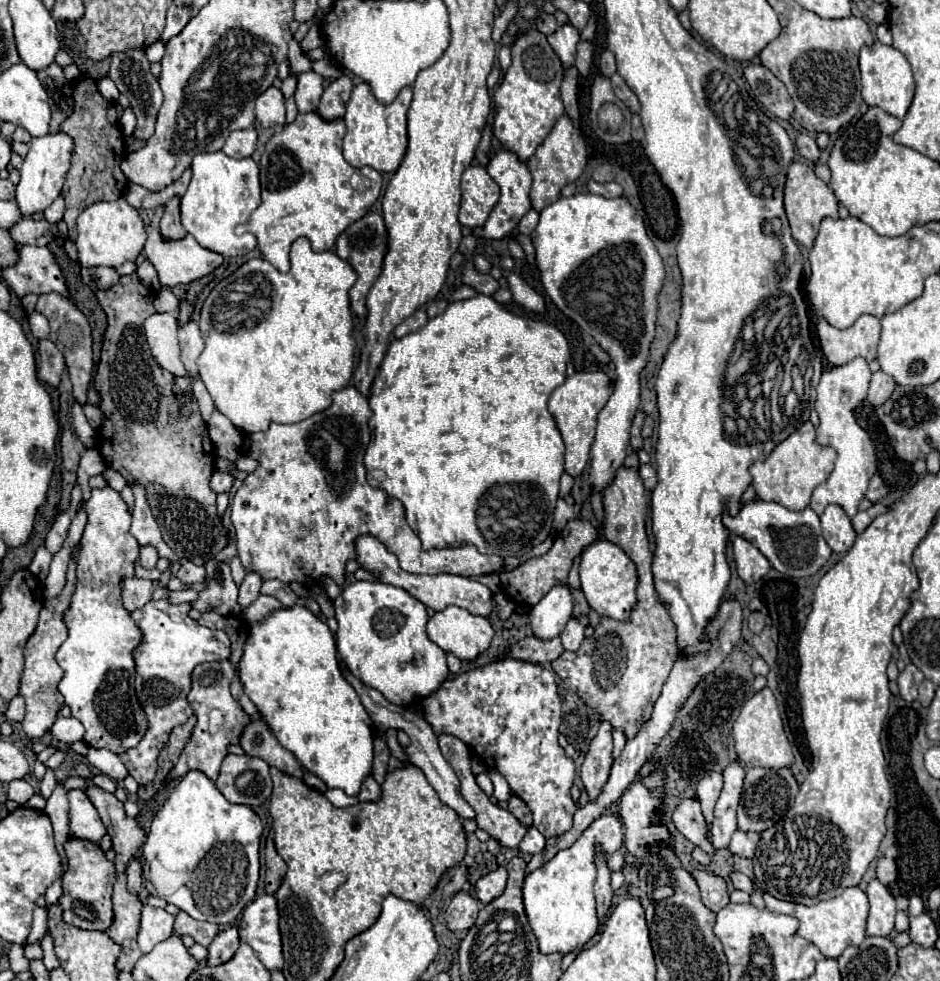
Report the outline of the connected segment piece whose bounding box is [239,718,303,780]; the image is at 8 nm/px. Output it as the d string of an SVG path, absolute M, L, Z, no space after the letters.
M255 718L245 726L239 738L239 746L245 750L247 756L263 758L269 766L281 770L283 774L303 780L303 768L297 758L277 742L273 732L261 718Z

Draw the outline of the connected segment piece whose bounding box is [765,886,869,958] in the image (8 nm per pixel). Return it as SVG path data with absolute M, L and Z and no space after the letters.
M857 886L845 888L841 896L831 898L831 900L823 900L815 906L801 906L801 904L793 904L793 902L783 902L783 900L777 900L769 894L765 894L765 902L771 912L795 916L801 924L799 934L805 940L813 942L825 958L839 958L847 946L859 946L865 938L865 922L867 922L867 914L869 914L869 902L867 902L867 894Z

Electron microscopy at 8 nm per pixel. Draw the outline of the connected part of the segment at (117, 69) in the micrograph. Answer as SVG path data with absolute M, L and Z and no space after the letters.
M127 50L127 52L113 54L111 56L111 70L109 70L107 76L115 82L119 92L125 94L129 98L129 102L131 102L131 108L133 108L133 112L137 116L137 126L135 126L133 136L147 140L153 134L155 118L157 118L159 106L163 104L163 94L161 94L157 78L149 70L149 60L145 56L145 50Z

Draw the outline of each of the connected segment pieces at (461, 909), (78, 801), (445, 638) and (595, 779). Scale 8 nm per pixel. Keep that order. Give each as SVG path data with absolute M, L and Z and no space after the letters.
M457 892L447 908L447 926L453 932L469 930L479 914L479 902L467 894L467 892Z
M69 790L69 822L71 822L71 836L81 840L91 840L95 844L101 842L103 834L107 832L95 806L87 798L85 790Z
M447 606L429 618L427 636L445 652L461 660L473 660L489 648L493 628L485 616L471 614L459 606Z
M601 720L599 730L581 764L581 780L583 780L583 786L585 786L591 802L595 802L595 798L599 798L599 794L603 792L603 786L607 784L609 772L611 772L611 764L613 764L611 732L613 732L611 724L607 720Z

